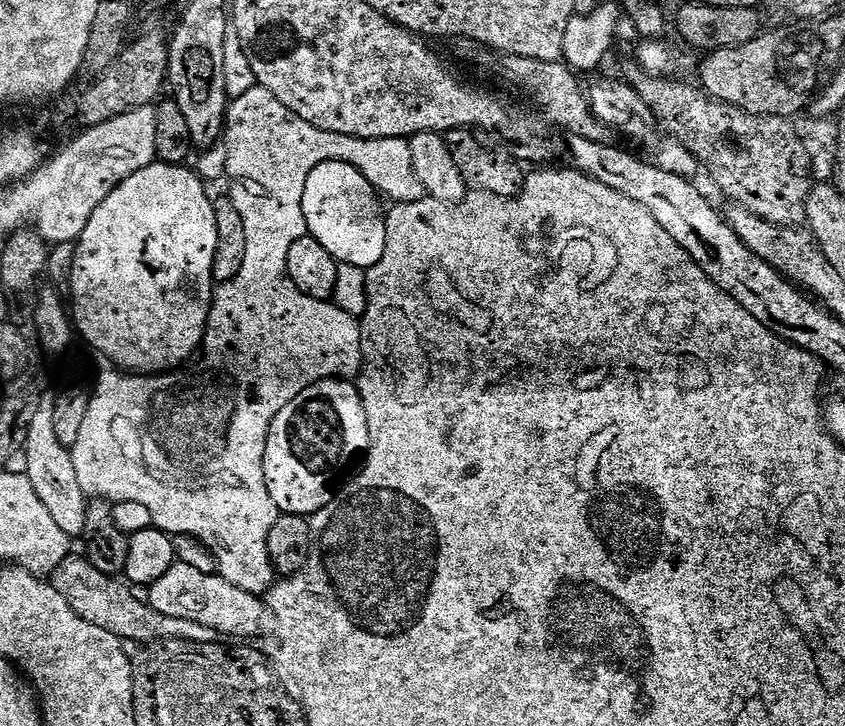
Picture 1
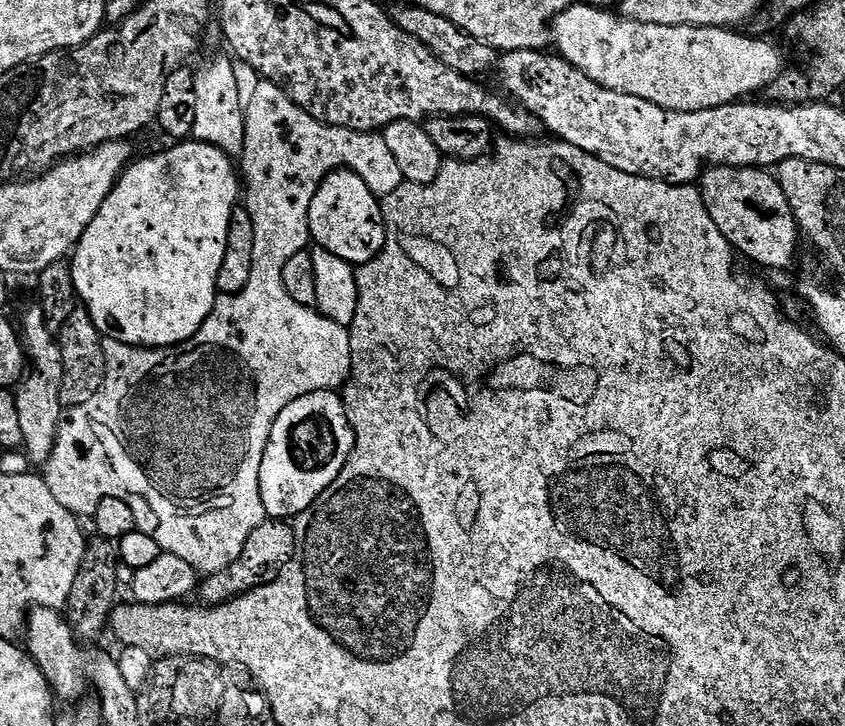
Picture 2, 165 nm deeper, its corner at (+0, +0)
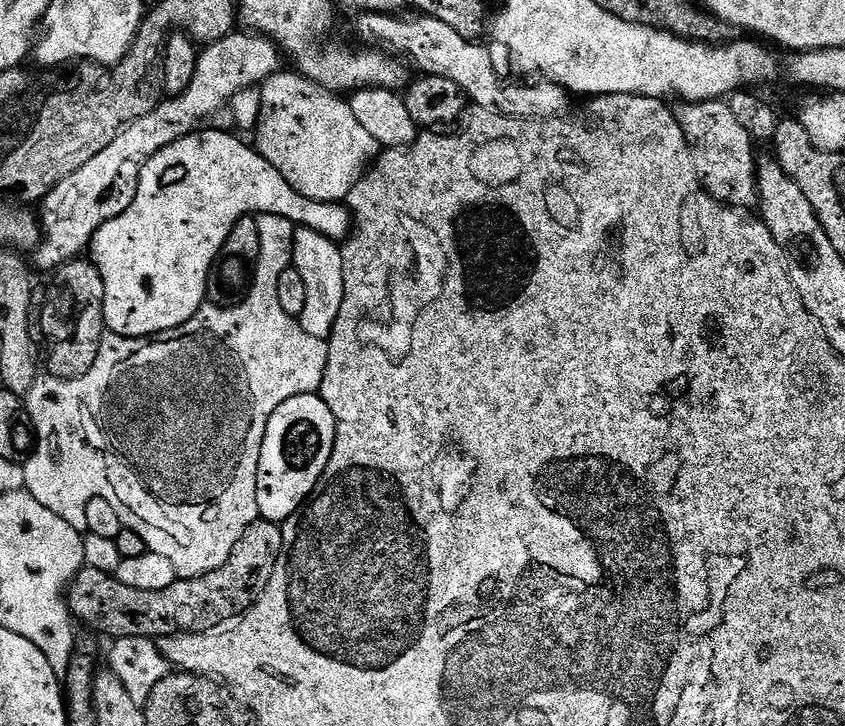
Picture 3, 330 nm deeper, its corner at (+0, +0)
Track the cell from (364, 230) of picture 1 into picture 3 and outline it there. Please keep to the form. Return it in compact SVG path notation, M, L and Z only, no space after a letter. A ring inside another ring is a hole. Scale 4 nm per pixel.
M197 130L191 132L188 136L183 136L178 142L166 146L158 154L154 154L144 161L139 169L139 171L141 170L140 181L137 182L136 188L134 187L132 205L122 214L118 214L113 220L106 221L94 234L90 245L90 259L102 274L102 282L104 283L104 322L109 332L117 332L120 336L156 338L161 334L167 334L173 332L176 328L181 328L186 321L194 318L196 311L205 307L208 295L208 275L212 269L212 264L216 261L216 255L222 250L230 230L234 230L234 226L243 216L256 216L259 214L260 216L289 220L297 228L309 228L315 232L321 232L326 238L337 242L347 240L351 233L354 217L343 203L331 204L330 202L322 202L298 194L298 190L294 190L294 186L290 186L290 182L286 182L286 178L282 178L282 174L278 174L278 170L274 170L274 166L270 166L270 162L266 162L266 158L262 158L262 154L256 151L251 143L243 144L238 137L234 136L236 134L231 131L204 131Z

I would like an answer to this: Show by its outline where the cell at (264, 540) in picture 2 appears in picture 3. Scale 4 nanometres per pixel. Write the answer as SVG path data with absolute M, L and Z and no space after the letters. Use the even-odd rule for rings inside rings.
M259 519L248 527L242 538L238 538L238 546L234 546L230 558L221 568L193 580L178 578L173 584L166 586L166 590L134 590L134 586L122 586L115 574L85 566L68 585L68 608L79 623L81 620L86 627L116 640L159 641L162 636L179 636L182 632L210 632L235 621L254 607L266 590L283 552L283 527L279 523Z

